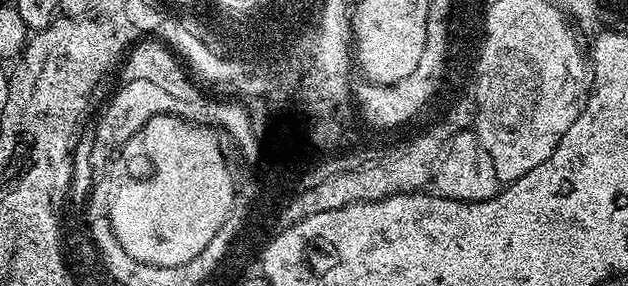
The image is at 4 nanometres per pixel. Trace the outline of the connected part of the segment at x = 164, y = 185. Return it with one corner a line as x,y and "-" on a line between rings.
163,114
150,118
145,126
148,127
148,149
152,152
152,160
156,160
156,177
148,180
148,184
132,184
132,188
124,188
124,192
120,192
120,200
116,200
116,212
112,212
112,216
116,216
116,233
119,239
124,239
128,252
140,256
140,260
149,260
157,264
180,264
180,260
196,256
196,252
200,252
200,248
208,244
208,240
212,237
212,228
216,228
216,224
224,220
224,206
228,204
228,176
226,169
220,168
218,153
212,152
212,136
208,136
208,132
202,132
200,124
194,124
180,116

